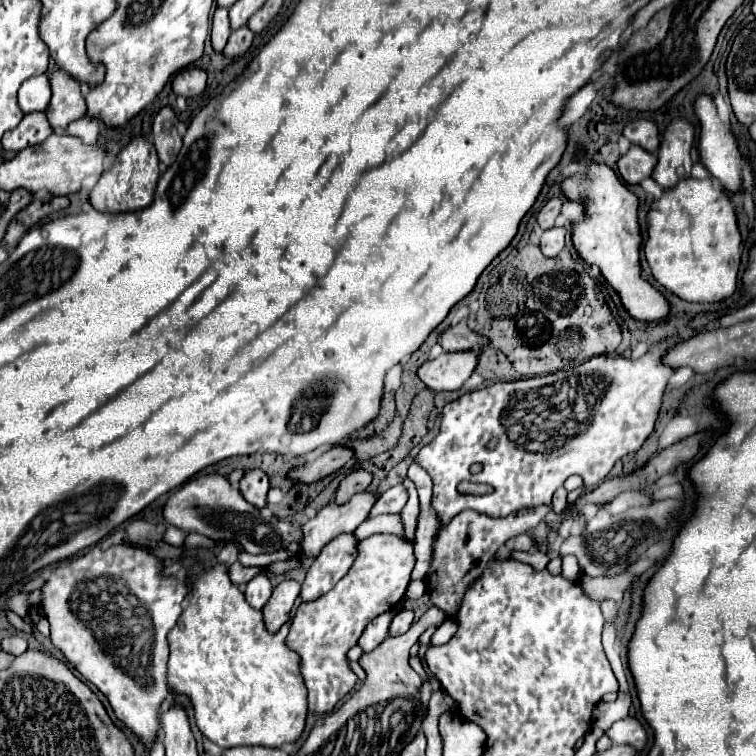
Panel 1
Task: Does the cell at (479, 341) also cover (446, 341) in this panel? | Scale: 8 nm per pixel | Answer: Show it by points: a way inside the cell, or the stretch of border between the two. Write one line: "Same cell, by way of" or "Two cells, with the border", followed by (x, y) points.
Same cell, by way of (462, 344)

